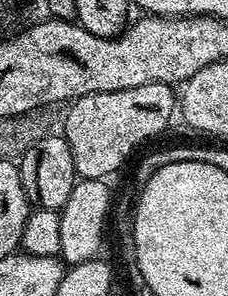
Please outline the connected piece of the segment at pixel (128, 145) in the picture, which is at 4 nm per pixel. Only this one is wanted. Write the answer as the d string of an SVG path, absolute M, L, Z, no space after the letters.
M151 83L138 85L138 89L118 89L110 93L90 93L86 97L75 100L67 108L68 116L64 119L62 134L70 145L70 153L74 157L74 169L80 179L103 179L108 173L119 172L121 166L147 139L160 135L168 127L172 119L172 111L177 110L178 95L169 84Z

